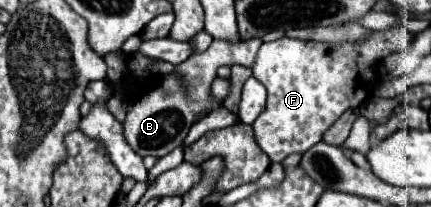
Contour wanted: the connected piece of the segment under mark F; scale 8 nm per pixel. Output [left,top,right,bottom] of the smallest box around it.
[252,25,412,163]

